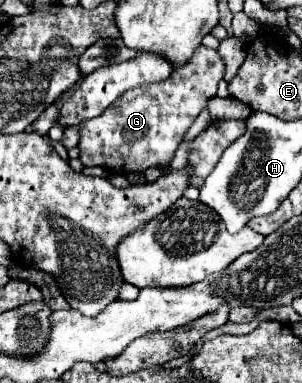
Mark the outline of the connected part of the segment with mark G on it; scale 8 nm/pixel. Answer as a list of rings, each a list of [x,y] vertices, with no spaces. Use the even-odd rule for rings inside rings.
[[[198,46],[186,64],[172,70],[168,80],[126,90],[100,116],[78,124],[82,164],[126,172],[144,172],[148,168],[168,170],[188,128],[206,108],[208,100],[216,96],[224,70],[226,66],[218,50]]]

